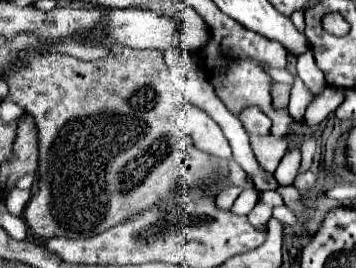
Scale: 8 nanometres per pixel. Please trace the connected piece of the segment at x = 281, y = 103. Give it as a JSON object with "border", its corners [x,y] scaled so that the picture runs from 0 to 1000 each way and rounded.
{"border":[[[772,313],[767,321],[767,396],[801,403],[812,388],[812,321],[806,313]]]}

